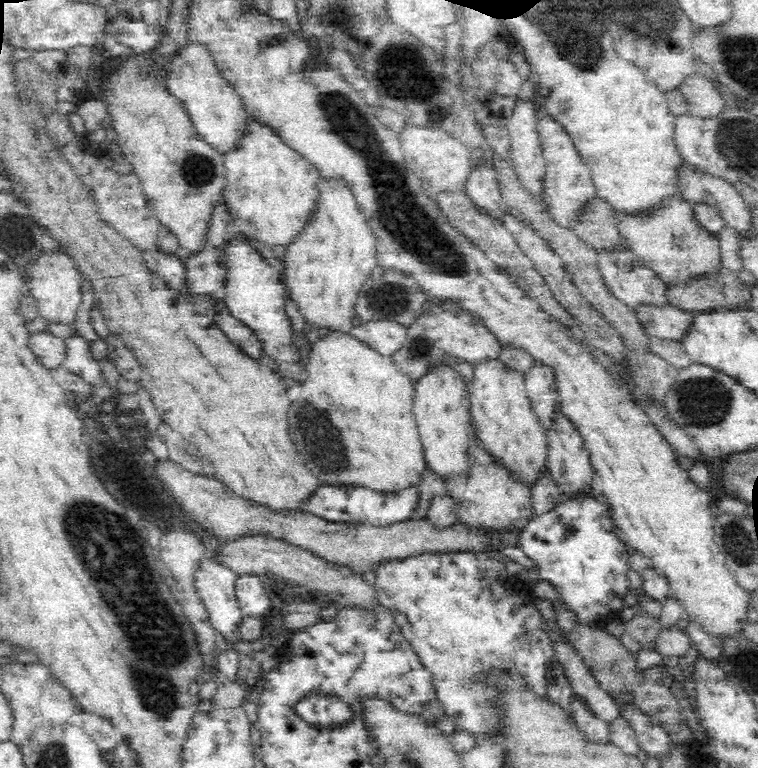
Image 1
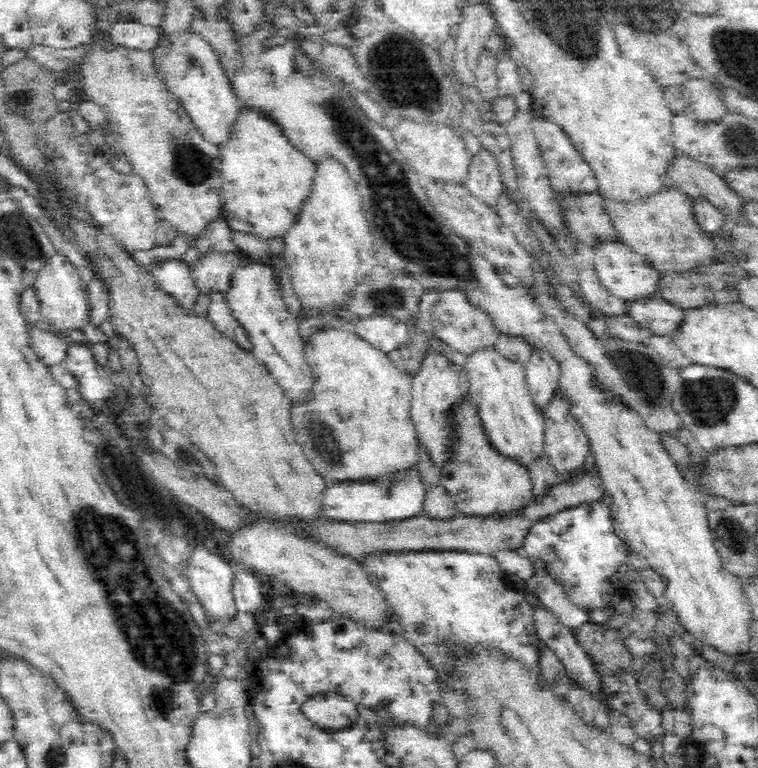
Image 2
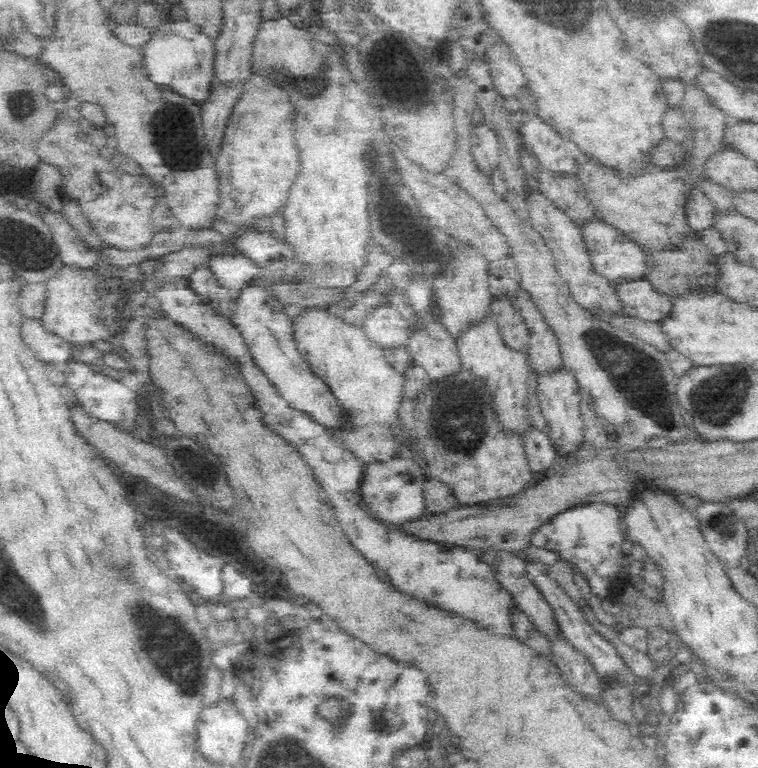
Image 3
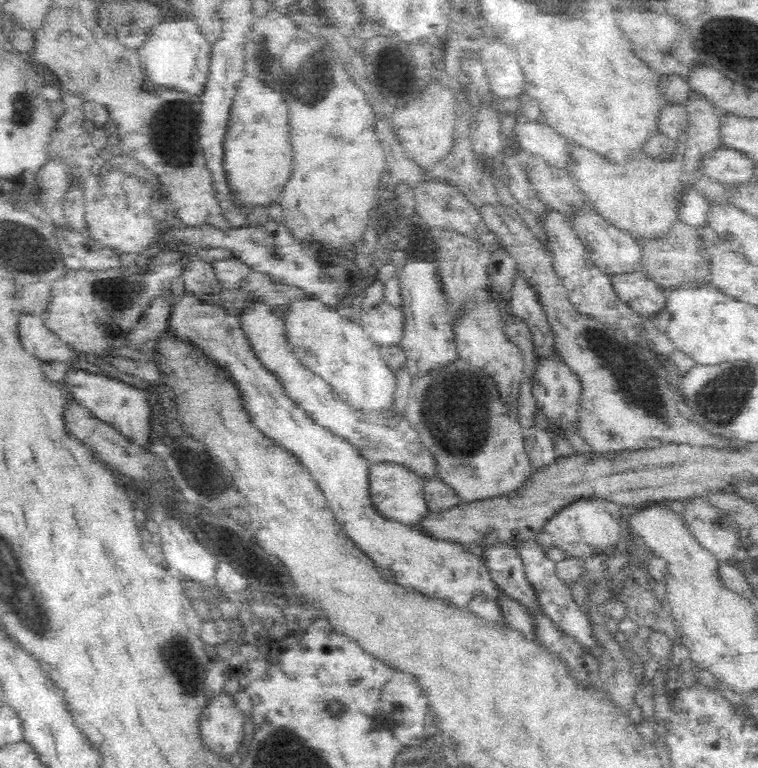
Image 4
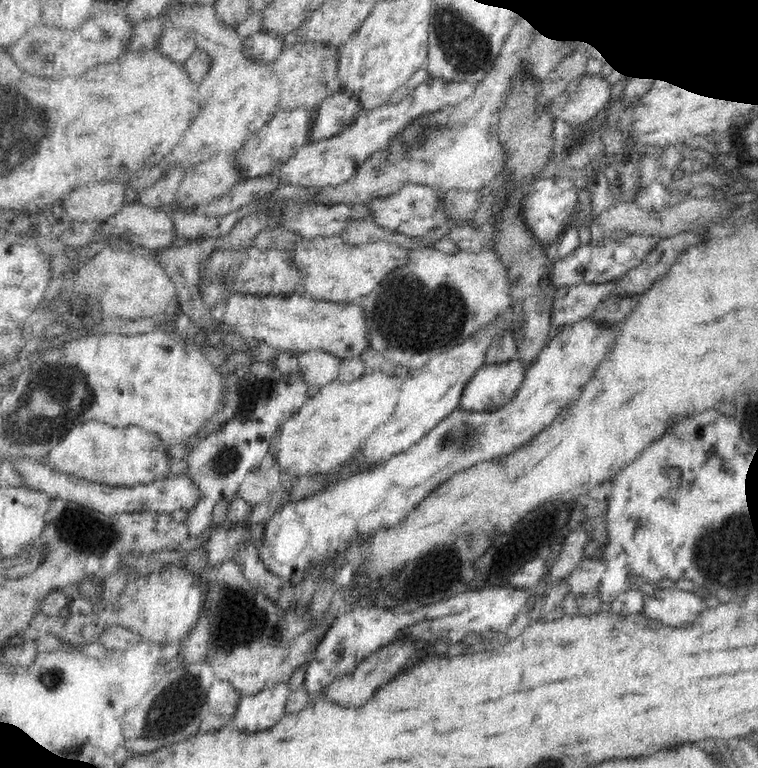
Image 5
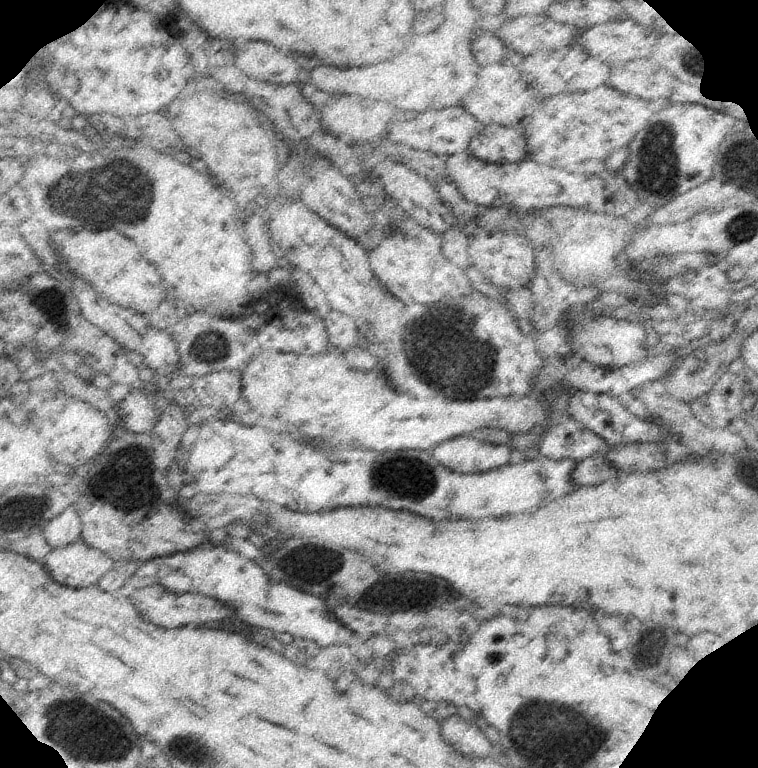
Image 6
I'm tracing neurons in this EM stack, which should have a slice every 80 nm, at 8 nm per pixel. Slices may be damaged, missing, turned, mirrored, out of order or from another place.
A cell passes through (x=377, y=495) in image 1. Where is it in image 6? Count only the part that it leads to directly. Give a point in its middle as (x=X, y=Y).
(x=461, y=455)

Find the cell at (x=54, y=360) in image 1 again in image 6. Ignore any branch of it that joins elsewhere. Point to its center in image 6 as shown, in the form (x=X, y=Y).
(x=79, y=564)

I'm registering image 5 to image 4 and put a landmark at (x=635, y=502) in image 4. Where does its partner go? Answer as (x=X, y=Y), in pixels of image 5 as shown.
(x=547, y=158)

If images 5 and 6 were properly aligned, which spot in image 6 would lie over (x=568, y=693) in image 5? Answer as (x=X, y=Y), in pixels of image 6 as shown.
(x=335, y=744)

